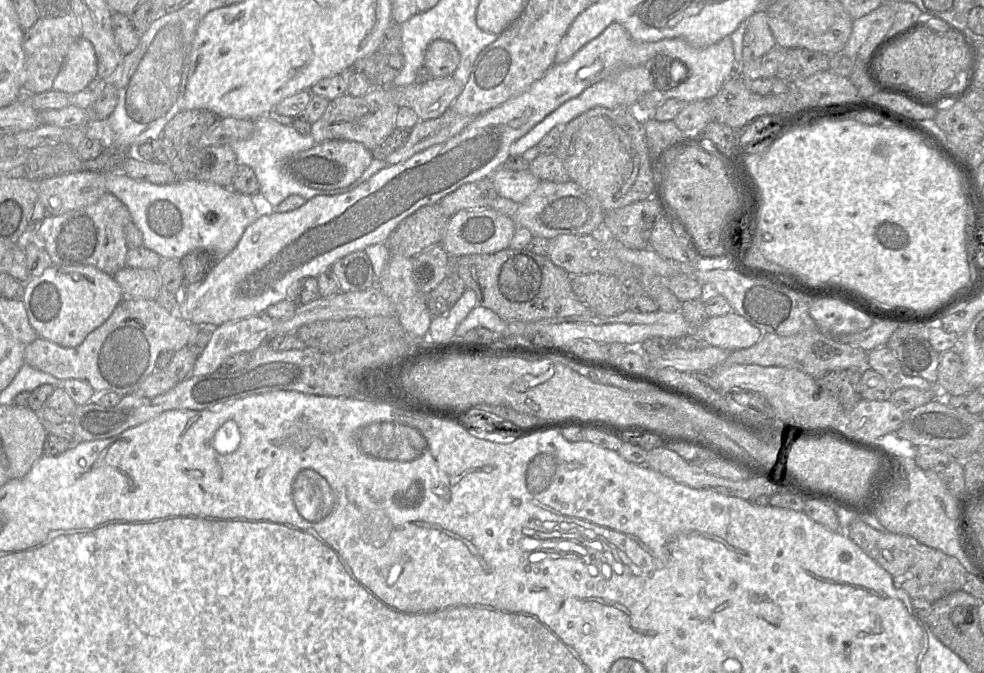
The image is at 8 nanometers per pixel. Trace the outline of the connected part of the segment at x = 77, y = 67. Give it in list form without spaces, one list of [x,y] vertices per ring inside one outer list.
[[[80,37],[70,46],[52,89],[75,94],[86,88],[96,76],[97,58],[94,47],[90,41]]]

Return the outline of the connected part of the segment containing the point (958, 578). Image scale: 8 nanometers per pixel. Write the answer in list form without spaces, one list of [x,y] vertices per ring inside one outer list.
[[[857,518],[850,523],[846,534],[867,556],[887,571],[894,585],[904,590],[911,599],[921,598],[934,603],[961,590],[966,582],[967,571],[956,558],[928,547],[910,536],[877,531]]]

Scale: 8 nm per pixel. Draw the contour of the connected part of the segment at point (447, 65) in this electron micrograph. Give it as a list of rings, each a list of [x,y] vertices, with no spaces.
[[[446,40],[432,41],[425,52],[424,67],[434,78],[451,76],[459,62],[460,55],[456,46]]]

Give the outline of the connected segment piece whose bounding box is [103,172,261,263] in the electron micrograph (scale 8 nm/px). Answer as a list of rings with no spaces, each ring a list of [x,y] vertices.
[[[122,172],[103,174],[106,174],[107,191],[127,206],[132,222],[142,232],[143,246],[159,254],[162,259],[181,260],[192,251],[205,250],[212,255],[216,263],[217,260],[223,259],[235,249],[246,228],[261,216],[252,197],[241,194],[232,187],[219,186],[200,180],[157,185],[132,179]]]

